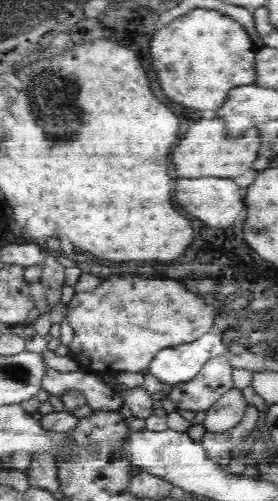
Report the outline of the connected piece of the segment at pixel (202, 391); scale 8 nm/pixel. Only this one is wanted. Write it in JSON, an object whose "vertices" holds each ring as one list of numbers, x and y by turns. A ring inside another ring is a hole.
{"vertices":[[226,355,209,359,192,379,188,381,179,381,173,384,168,395,180,410,206,412,217,399,220,399,223,393,232,389,232,369]]}

